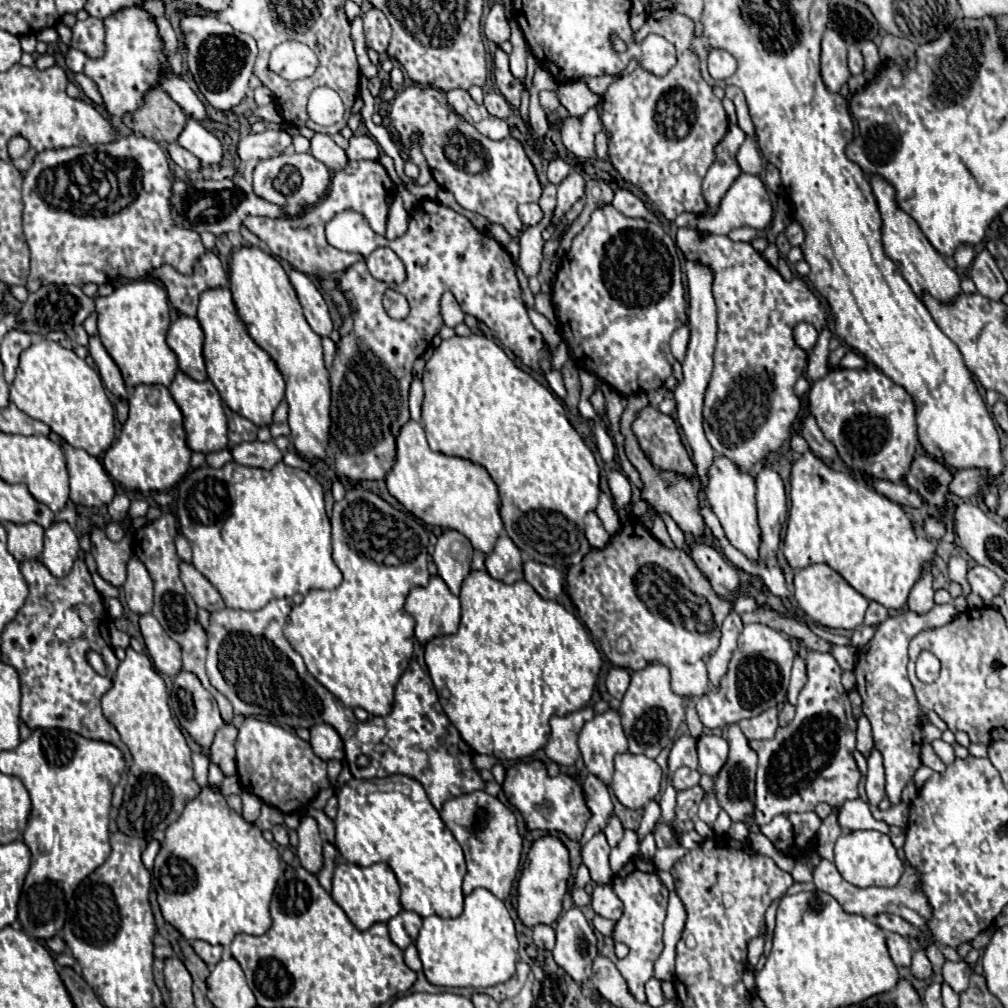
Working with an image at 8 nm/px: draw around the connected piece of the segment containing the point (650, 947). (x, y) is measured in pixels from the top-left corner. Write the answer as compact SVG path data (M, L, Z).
M640 856L630 860L612 880L612 886L618 894L618 898L624 902L624 914L622 918L616 922L614 928L614 940L616 942L624 942L630 952L626 958L616 958L614 956L614 948L612 946L604 946L600 952L604 956L608 956L618 972L622 974L622 978L626 980L628 990L632 992L632 996L638 1002L646 1002L646 994L644 994L644 984L652 978L652 968L654 968L654 960L660 956L660 948L664 948L662 944L662 924L666 918L666 906L668 906L668 890L666 886L660 882L656 868L652 862L642 860Z

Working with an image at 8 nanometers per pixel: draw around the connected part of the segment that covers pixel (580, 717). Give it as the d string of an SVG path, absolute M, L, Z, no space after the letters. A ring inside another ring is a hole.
M586 706L578 712L566 716L552 716L550 720L550 740L546 744L546 754L560 766L572 766L580 756L578 750L578 734L586 720L594 716L592 708Z

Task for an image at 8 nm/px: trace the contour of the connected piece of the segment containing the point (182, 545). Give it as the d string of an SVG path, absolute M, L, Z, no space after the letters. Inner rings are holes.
M182 534L176 538L176 550L178 550L180 560L190 564L190 558L192 558L192 554L190 554L190 544L188 544L188 540L186 540Z

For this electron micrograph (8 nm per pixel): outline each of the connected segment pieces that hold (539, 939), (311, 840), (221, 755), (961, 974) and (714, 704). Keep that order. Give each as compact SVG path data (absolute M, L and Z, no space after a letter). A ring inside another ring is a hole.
M546 924L534 926L534 936L532 936L532 940L534 940L534 944L536 944L538 948L552 950L552 948L554 948L554 936L556 936L556 932L554 932L552 926L546 926Z
M304 816L300 820L300 826L298 826L298 858L300 858L300 864L312 872L312 874L318 874L322 864L324 864L324 856L322 856L322 838L318 834L318 824L314 818L310 816Z
M224 724L218 730L216 740L214 740L212 748L210 748L210 760L216 762L226 776L236 774L236 756L234 756L236 734L238 734L238 730L232 724Z
M946 960L944 968L942 968L944 982L948 982L954 988L954 992L958 992L958 994L964 992L964 988L968 988L970 974L972 974L972 966L964 960L958 960L958 962Z
M746 624L738 638L738 650L734 652L730 666L720 680L720 688L714 688L694 700L700 722L710 730L724 728L744 718L758 716L770 706L782 704L786 700L794 654L792 642L784 632L764 624Z

